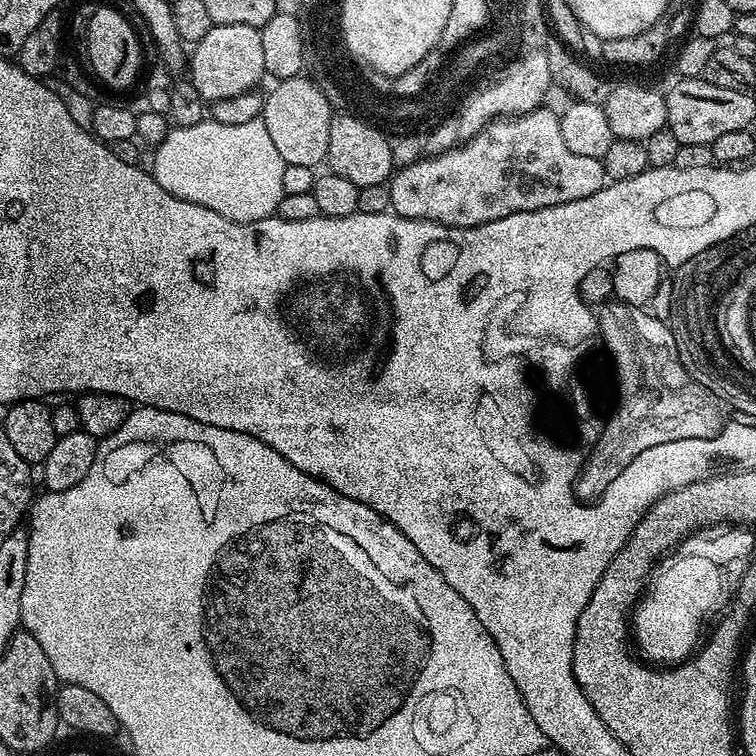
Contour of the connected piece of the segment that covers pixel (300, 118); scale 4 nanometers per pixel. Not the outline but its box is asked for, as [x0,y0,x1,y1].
[261,77,334,168]

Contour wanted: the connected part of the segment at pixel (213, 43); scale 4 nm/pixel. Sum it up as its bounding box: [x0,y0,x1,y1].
[190,24,265,102]

